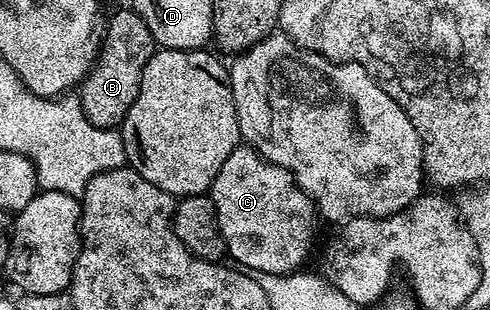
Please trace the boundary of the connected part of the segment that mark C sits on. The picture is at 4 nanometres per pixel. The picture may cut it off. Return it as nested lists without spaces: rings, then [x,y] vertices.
[[[239,146],[220,166],[220,174],[216,174],[208,195],[214,203],[229,259],[235,265],[281,276],[305,265],[302,263],[314,248],[316,209],[314,201],[295,184],[288,170],[268,163],[255,148]]]

